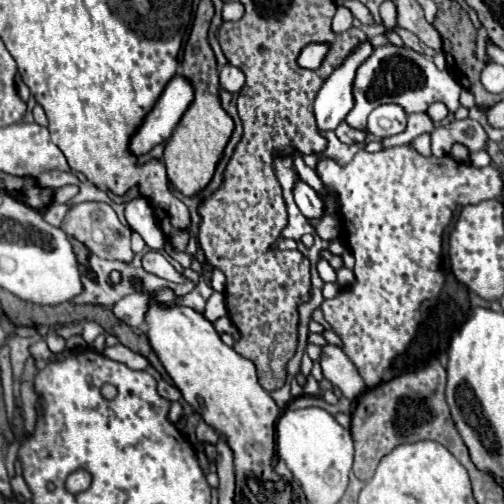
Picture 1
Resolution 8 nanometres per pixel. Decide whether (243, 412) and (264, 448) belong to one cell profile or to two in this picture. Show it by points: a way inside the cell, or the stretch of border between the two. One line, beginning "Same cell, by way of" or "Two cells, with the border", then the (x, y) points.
Same cell, by way of (254, 429)

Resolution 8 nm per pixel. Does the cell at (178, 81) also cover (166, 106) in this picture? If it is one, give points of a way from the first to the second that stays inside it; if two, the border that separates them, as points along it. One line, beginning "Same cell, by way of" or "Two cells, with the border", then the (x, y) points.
Same cell, by way of (174, 94)

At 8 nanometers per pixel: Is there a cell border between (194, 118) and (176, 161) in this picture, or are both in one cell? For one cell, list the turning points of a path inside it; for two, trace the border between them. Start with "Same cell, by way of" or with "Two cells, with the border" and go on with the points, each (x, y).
Same cell, by way of (189, 142)

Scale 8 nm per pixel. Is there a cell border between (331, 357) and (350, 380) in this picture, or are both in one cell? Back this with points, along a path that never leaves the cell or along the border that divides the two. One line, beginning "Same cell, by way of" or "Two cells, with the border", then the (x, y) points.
Same cell, by way of (335, 372)

